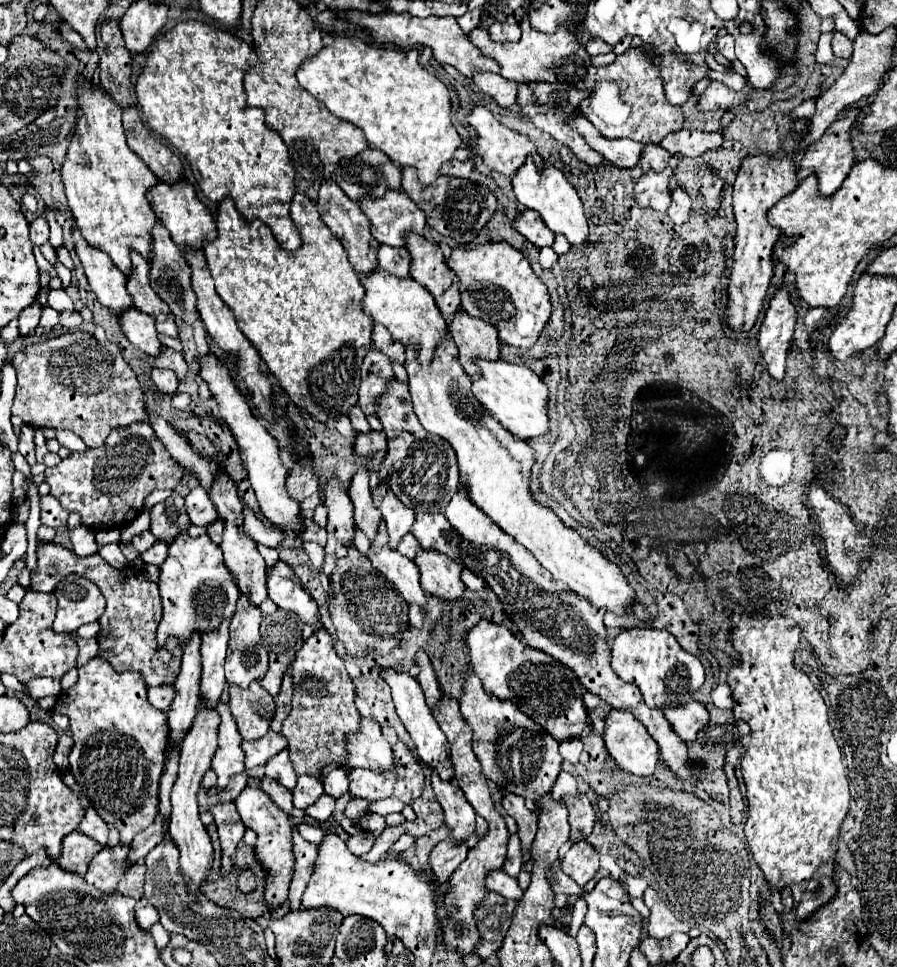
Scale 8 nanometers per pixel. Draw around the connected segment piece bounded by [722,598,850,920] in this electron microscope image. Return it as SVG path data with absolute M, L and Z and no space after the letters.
M724 598L722 602L732 614L738 614L738 620L730 630L730 642L740 654L740 660L728 670L728 686L734 700L732 712L736 720L746 720L752 730L750 746L740 762L748 798L746 840L768 884L776 890L790 886L794 896L794 912L798 920L804 920L816 908L830 902L836 894L836 884L832 878L836 860L834 840L838 836L842 820L848 814L850 802L842 754L832 736L828 710L820 692L804 672L798 672L794 668L794 652L800 644L800 626L784 614L758 618L746 614L730 598Z

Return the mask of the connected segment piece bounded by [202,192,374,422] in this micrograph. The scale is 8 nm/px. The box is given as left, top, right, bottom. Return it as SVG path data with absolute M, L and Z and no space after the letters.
M296 192L290 202L290 218L302 236L302 246L292 252L278 246L264 222L246 222L232 198L224 198L224 202L218 202L216 212L218 236L212 242L204 242L202 250L218 296L232 310L242 334L262 354L268 370L280 380L282 388L300 410L306 410L320 422L328 422L336 414L348 414L348 408L358 402L360 362L370 350L374 320L360 306L364 298L360 276L352 270L344 246L340 246L320 220L316 204L306 194Z

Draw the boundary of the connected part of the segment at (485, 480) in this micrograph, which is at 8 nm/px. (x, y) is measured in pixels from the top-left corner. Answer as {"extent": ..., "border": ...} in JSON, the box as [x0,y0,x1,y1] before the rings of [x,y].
{"extent":[406,336,634,614],"border":[[[444,336],[434,350],[434,358],[428,366],[422,366],[416,358],[416,346],[406,346],[408,388],[412,406],[420,424],[440,434],[450,442],[458,456],[460,476],[470,488],[472,502],[484,510],[520,546],[524,546],[542,568],[546,568],[556,582],[564,582],[570,592],[586,596],[594,606],[608,608],[616,614],[624,614],[628,604],[634,602],[634,590],[624,578],[622,570],[592,548],[578,532],[564,526],[550,508],[536,504],[528,490],[530,468],[534,464],[534,450],[520,438],[512,436],[486,410],[478,404],[470,390],[470,376],[458,364],[456,344],[450,336]]]}

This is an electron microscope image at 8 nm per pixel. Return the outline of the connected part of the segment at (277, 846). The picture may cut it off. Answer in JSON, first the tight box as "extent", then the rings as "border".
{"extent":[236,780,294,914],"border":[[[248,780],[246,788],[236,800],[236,810],[244,822],[246,828],[252,828],[256,832],[256,846],[254,846],[254,856],[262,870],[266,872],[266,890],[264,898],[268,902],[268,912],[272,914],[278,910],[286,900],[288,900],[288,888],[294,872],[294,852],[292,852],[292,822],[286,812],[282,812],[270,796],[260,788],[260,780]]]}

